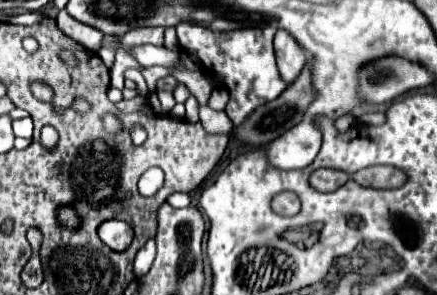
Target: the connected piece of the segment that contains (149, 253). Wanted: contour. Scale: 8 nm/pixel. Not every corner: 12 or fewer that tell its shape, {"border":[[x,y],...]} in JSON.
{"border":[[151,238],[135,256],[135,276],[149,272],[155,260]]}

